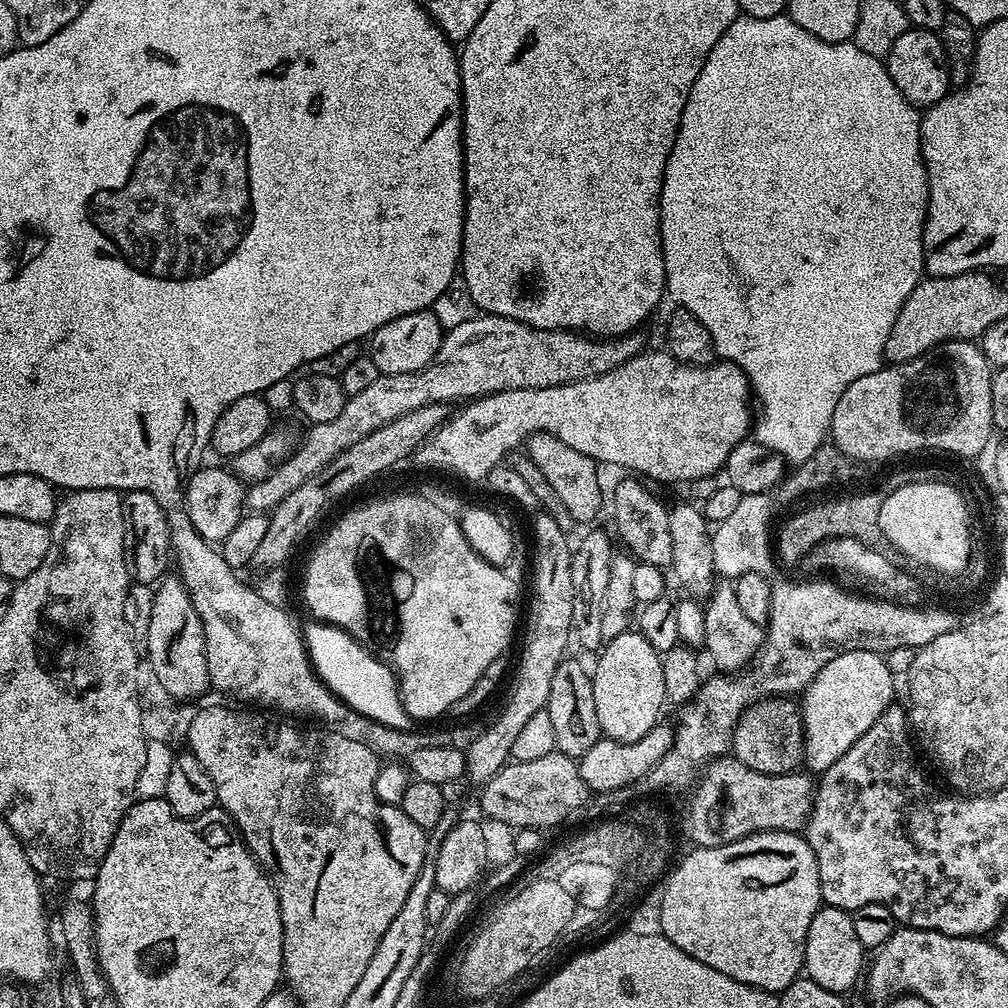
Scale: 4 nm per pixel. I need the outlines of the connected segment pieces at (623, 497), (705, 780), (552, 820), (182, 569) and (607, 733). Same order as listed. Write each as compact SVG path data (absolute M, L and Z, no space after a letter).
M628 478L610 492L610 508L616 519L616 532L625 544L627 551L641 564L649 564L661 570L667 569L672 563L674 545L670 538L669 505L663 504L640 478Z
M721 758L703 769L699 784L700 796L688 808L688 836L701 848L726 846L755 832L799 833L812 814L814 780L800 770L772 775L752 770L735 758Z
M557 751L534 758L534 762L505 764L479 792L481 810L500 824L508 823L512 830L556 828L575 812L582 811L584 799L590 796L588 787L582 782L579 763L573 757Z
M176 506L173 507L176 509L171 509L170 512L170 524L173 529L172 533L172 551L171 555L174 557L174 568L178 573L180 581L184 583L186 586L186 590L188 591L188 597L190 598L190 602L194 602L194 610L198 610L198 618L202 618L202 626L204 627L204 637L206 638L206 658L208 659L208 678L213 689L217 688L220 692L225 692L228 696L233 696L233 701L243 702L248 706L259 706L264 710L275 710L280 714L288 714L284 712L297 712L298 715L304 716L313 716L313 721L323 722L328 726L336 726L340 719L343 718L344 712L346 713L346 705L343 700L340 699L339 696L336 695L335 692L332 691L331 688L328 687L327 684L324 683L323 680L320 679L319 676L316 675L315 668L312 667L310 663L310 657L306 651L306 645L302 639L301 629L296 628L296 624L291 620L290 617L287 616L285 609L278 605L271 605L270 602L266 602L265 599L259 596L257 589L253 587L251 584L243 584L242 581L239 580L237 573L228 563L224 560L224 557L220 555L219 551L213 545L209 544L207 540L203 540L201 536L197 532L193 532L191 530L192 523L190 522L190 518L187 514L184 513L183 507Z
M629 630L607 641L597 657L596 668L592 670L592 689L594 690L594 706L597 707L598 722L601 733L609 740L634 742L646 733L661 719L660 712L666 706L664 690L664 674L661 655L650 646L646 638L638 630Z

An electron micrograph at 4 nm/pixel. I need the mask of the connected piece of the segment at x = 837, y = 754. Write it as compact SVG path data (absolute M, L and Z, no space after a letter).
M850 650L846 654L838 654L838 658L826 662L826 666L822 666L822 670L818 670L814 682L810 682L810 686L805 688L802 693L802 699L804 699L804 702L802 700L803 763L809 773L823 774L827 768L834 766L834 762L838 762L838 758L842 758L842 754L846 754L846 750L850 750L850 746L854 746L854 742L858 742L858 738L862 738L862 734L866 734L866 730L870 730L870 726L874 726L874 722L878 722L880 715L887 708L893 707L892 683L894 683L894 677L888 668L887 659L878 652Z

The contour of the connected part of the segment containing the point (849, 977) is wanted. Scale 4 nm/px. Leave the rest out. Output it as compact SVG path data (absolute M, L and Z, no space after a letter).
M822 906L814 914L814 918L810 922L810 930L804 939L803 971L806 973L807 979L818 982L818 986L822 986L831 992L848 994L848 991L855 986L856 979L858 979L859 976L861 979L865 968L866 950L862 946L862 942L858 942L858 934L854 930L854 922L852 921L852 912L842 908L829 908L827 906Z

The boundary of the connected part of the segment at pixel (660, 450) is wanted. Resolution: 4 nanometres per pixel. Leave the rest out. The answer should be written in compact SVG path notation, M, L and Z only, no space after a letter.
M645 350L639 356L630 358L622 367L592 380L579 380L549 388L512 390L512 396L506 400L512 400L508 404L520 402L520 406L510 406L504 412L510 414L510 430L514 426L512 418L516 408L514 428L530 430L530 436L545 432L566 442L566 446L574 446L578 454L586 454L601 465L617 464L649 481L665 480L668 484L680 484L683 480L684 484L707 476L715 477L730 458L730 450L746 439L754 424L754 412L752 416L748 409L750 385L738 365L713 362L707 368L693 368L691 364L678 362L666 350Z

